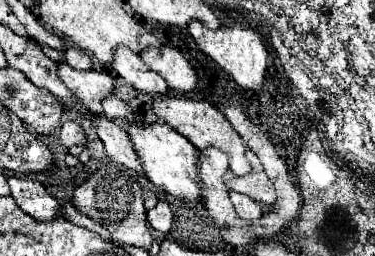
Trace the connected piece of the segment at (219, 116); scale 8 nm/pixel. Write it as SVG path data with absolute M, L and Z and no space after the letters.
M165 97L161 101L161 121L171 125L175 131L179 131L183 137L187 137L197 149L205 149L209 145L221 149L229 157L229 169L235 175L245 175L251 171L249 161L245 159L245 143L239 139L237 131L231 127L231 123L225 119L225 115L211 105L205 99L195 99L195 97Z

